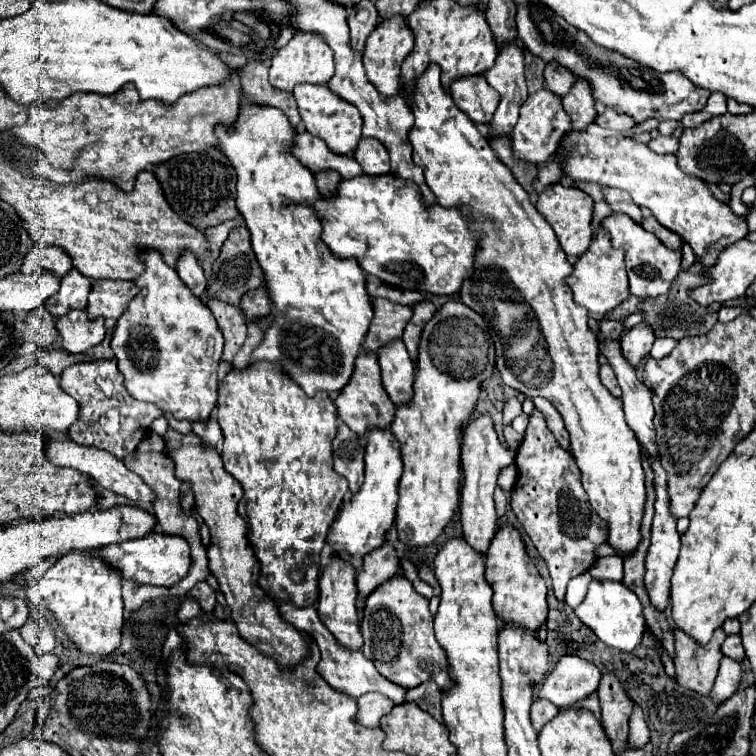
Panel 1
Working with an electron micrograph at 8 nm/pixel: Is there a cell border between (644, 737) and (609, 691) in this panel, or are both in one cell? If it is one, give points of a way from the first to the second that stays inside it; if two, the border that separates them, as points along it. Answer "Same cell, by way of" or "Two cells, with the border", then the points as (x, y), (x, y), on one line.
Two cells, with the border (627, 744), (629, 735), (629, 718), (632, 714), (633, 706), (635, 704)

